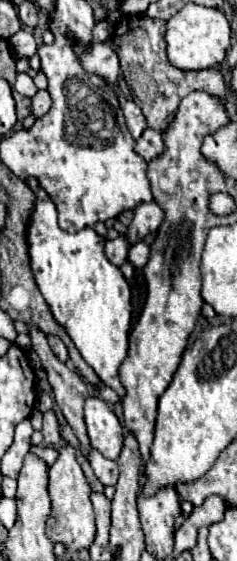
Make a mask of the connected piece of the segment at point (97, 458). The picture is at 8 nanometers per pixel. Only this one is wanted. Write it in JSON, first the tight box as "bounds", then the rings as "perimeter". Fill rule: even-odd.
{"bounds":[88,450,118,486],"perimeter":[[[92,450],[92,456],[88,456],[88,462],[90,462],[96,478],[104,486],[114,486],[116,484],[116,480],[118,480],[118,464],[114,460],[108,460],[100,452]]]}

